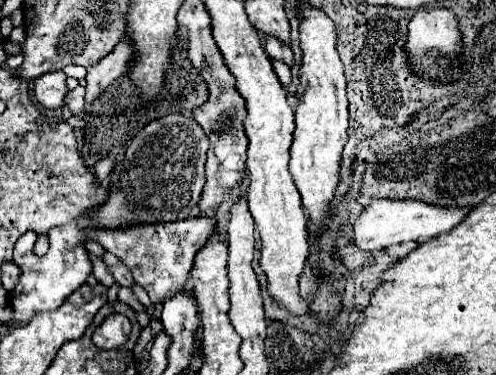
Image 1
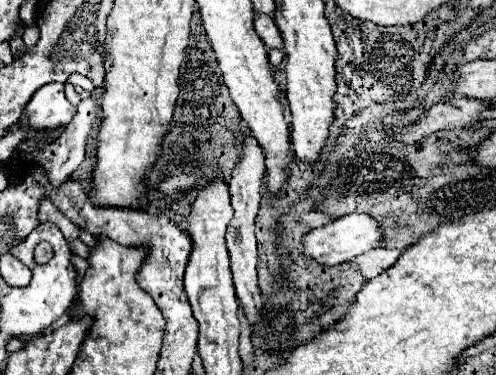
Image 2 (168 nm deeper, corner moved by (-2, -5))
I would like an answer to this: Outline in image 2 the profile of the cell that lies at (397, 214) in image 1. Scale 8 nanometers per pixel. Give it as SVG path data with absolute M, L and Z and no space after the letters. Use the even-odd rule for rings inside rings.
M348 214L348 216L340 216L332 222L328 222L326 226L314 228L310 230L302 244L304 244L304 256L316 260L322 266L336 266L342 262L350 262L352 258L360 256L366 250L376 248L380 242L380 232L378 232L378 224L374 224L374 220L370 220L370 216L366 214Z

